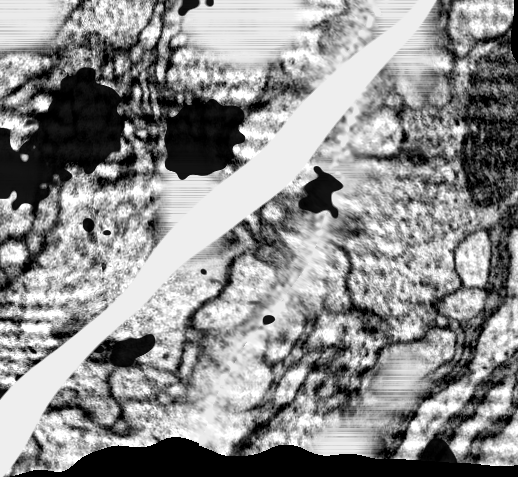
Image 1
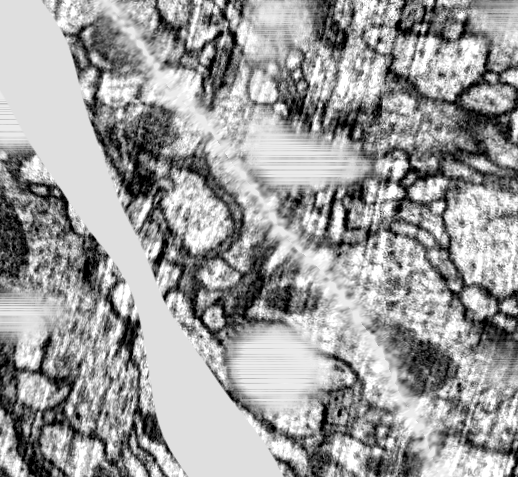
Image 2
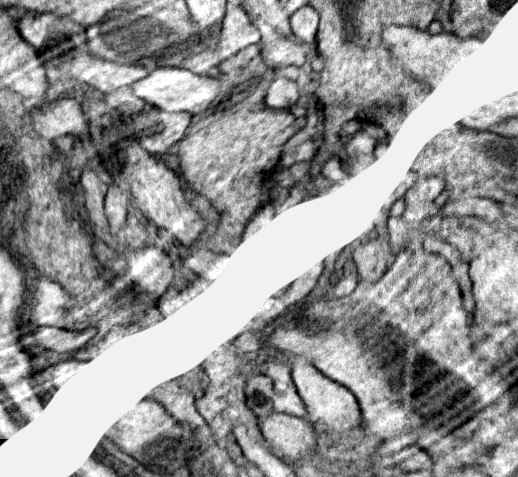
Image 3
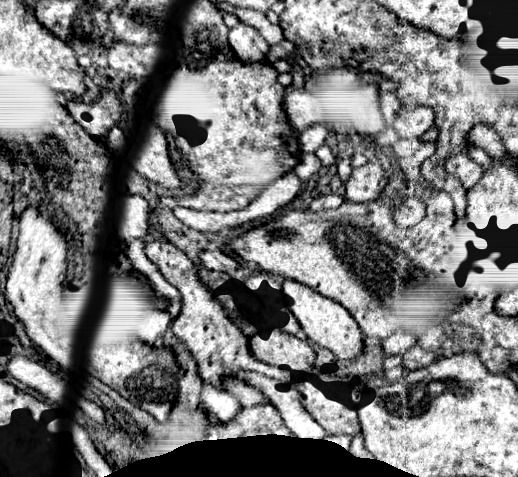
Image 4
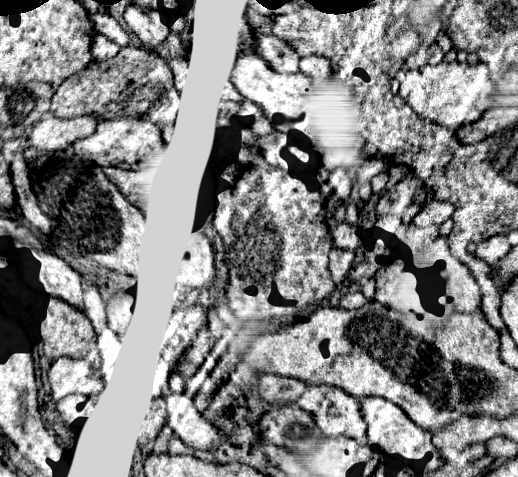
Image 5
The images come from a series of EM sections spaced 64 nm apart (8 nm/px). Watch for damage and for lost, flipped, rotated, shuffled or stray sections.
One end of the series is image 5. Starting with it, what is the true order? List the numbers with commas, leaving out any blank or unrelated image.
5, 4, 3, 2, 1

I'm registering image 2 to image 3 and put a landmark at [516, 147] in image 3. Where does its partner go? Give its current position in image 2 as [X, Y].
[477, 120]

